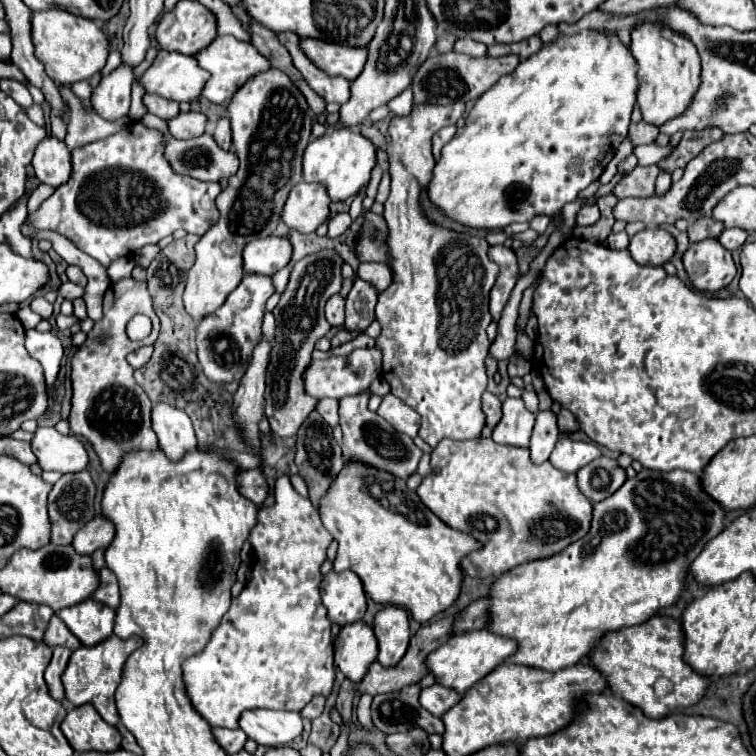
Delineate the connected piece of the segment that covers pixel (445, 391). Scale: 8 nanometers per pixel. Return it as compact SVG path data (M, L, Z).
M464 103L418 105L410 115L394 117L390 123L392 143L388 147L388 157L392 191L384 203L384 219L388 225L386 247L390 253L388 267L392 271L392 283L378 295L376 321L380 323L382 331L376 337L376 349L382 351L382 371L388 375L384 379L392 385L392 393L416 409L416 413L422 417L418 435L430 447L436 447L446 437L462 441L476 439L486 425L484 413L480 409L480 397L486 391L488 381L484 367L490 347L486 327L492 321L488 311L488 293L496 283L498 265L488 257L490 245L486 239L434 227L422 215L418 205L420 189L428 185L434 169L432 135L446 125L454 125L462 115Z

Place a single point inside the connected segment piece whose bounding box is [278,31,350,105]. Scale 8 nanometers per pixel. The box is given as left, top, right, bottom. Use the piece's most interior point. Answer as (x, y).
(337, 89)

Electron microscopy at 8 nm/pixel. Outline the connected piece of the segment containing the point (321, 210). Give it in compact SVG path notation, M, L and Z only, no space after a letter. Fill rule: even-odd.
M298 183L284 205L282 221L300 231L314 233L330 217L330 197L322 185Z

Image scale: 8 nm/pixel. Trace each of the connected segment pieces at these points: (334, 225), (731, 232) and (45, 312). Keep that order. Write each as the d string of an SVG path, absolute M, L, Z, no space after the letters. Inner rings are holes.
M338 213L338 215L330 217L330 221L328 221L328 237L330 239L340 237L344 231L348 231L350 223L352 223L352 219L350 219L348 213Z
M732 227L732 229L724 229L722 235L718 237L718 241L728 249L728 251L736 251L744 245L746 241L746 231L738 229L738 227Z
M34 295L34 299L30 301L30 309L40 313L44 319L48 319L52 315L52 305L42 295Z

